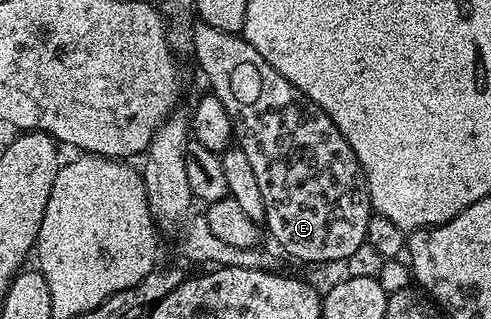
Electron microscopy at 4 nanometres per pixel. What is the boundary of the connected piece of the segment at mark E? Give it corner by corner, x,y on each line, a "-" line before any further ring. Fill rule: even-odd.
196,21
190,27
191,43
192,51
196,54
196,63
204,70
204,75
208,78
209,85
212,86
209,87
211,94
216,95
218,101
222,101
222,105
226,105
226,113
230,113
235,142
242,149
242,153
246,153
250,166
254,168
254,177
258,181
258,193
262,193
262,201
264,202
263,222
268,223
268,231
272,234
273,241
277,243
275,246
281,252
284,250
290,258
301,259
304,263
336,263
339,259
350,258
360,246
363,248
368,238
370,217
374,214
372,198
368,192
368,178
363,173
362,165
359,164
354,149
350,149
346,137
342,137
338,125
334,125
334,121
330,121
330,117
325,111
312,106
296,86
290,81
286,81
286,77
279,75
274,69
274,65
270,65
266,61
266,57
262,57
262,53
258,53
258,49
254,49
254,45
250,45
244,40
243,34
219,31
210,25

